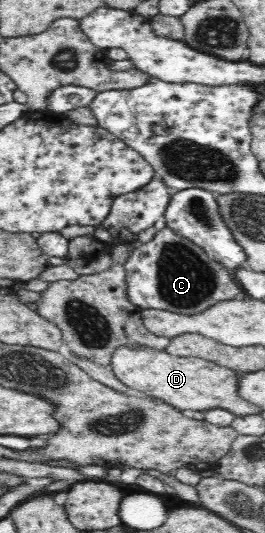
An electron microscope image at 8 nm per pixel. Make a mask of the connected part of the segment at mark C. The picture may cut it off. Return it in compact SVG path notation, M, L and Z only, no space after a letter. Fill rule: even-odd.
M166 225L162 230L157 230L154 238L137 247L124 264L126 269L126 286L128 298L132 304L141 309L169 310L178 314L198 314L209 306L220 301L238 298L244 291L220 262L213 261L208 254L184 236L177 235Z

